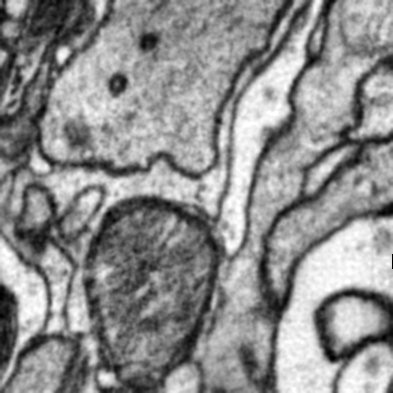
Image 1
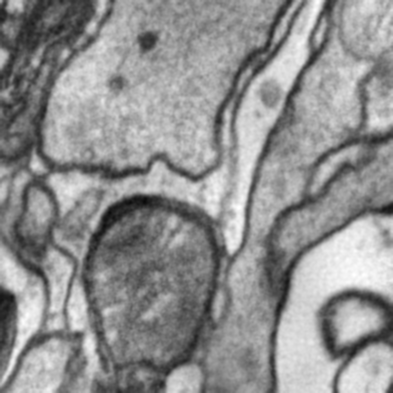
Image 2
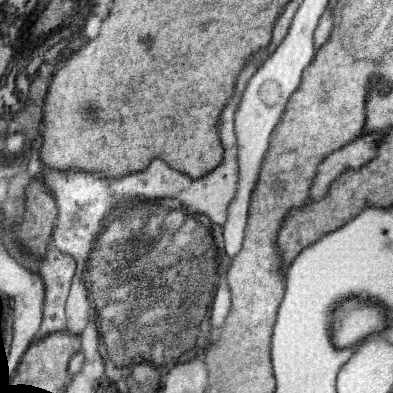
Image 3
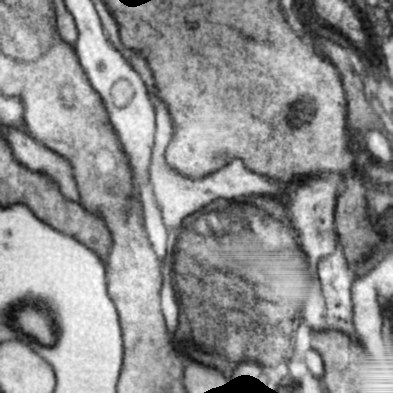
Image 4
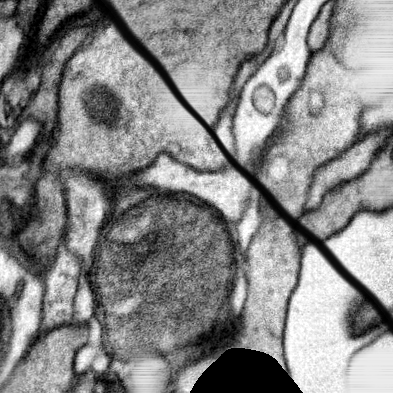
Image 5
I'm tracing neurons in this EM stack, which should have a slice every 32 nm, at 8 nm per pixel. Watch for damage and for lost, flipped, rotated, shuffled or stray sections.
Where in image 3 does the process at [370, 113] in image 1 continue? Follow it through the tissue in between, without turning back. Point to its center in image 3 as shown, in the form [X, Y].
[386, 109]

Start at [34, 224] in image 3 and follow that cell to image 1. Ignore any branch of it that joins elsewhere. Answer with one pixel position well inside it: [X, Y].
[39, 211]

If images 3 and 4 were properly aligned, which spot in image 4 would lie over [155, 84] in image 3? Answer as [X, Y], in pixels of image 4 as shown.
[237, 84]

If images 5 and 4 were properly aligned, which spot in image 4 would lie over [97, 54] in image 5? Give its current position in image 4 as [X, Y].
[308, 64]

